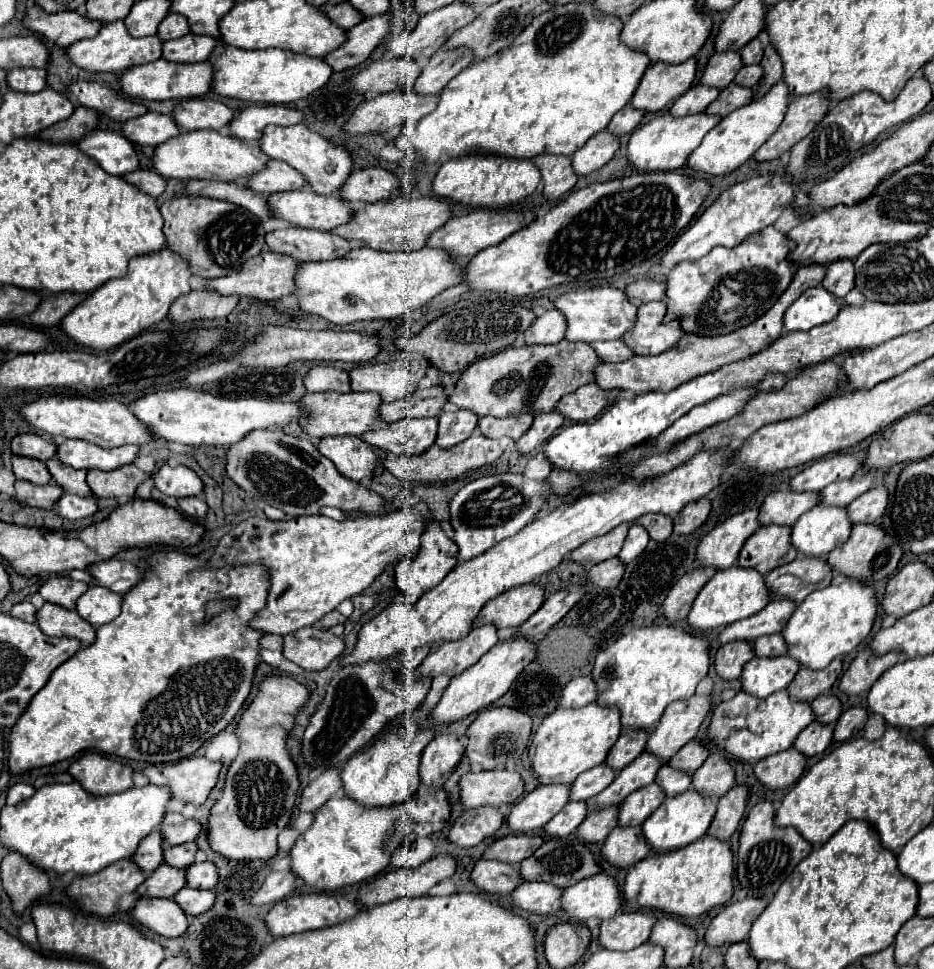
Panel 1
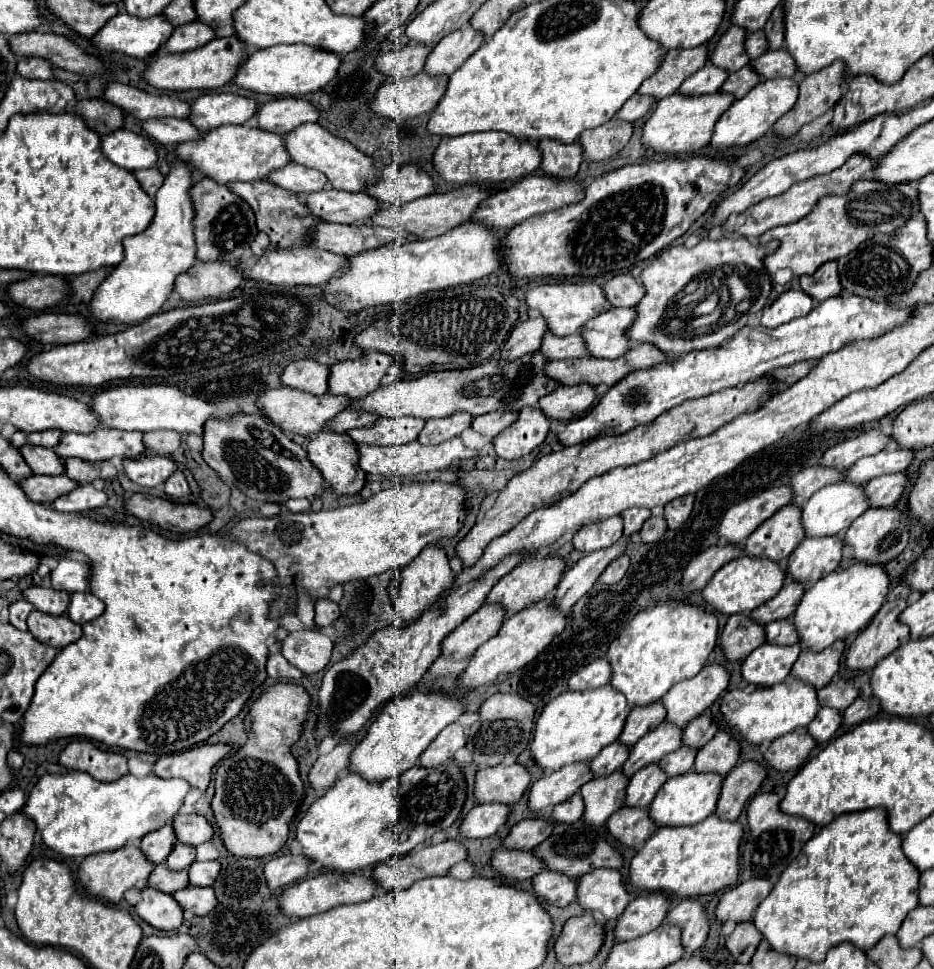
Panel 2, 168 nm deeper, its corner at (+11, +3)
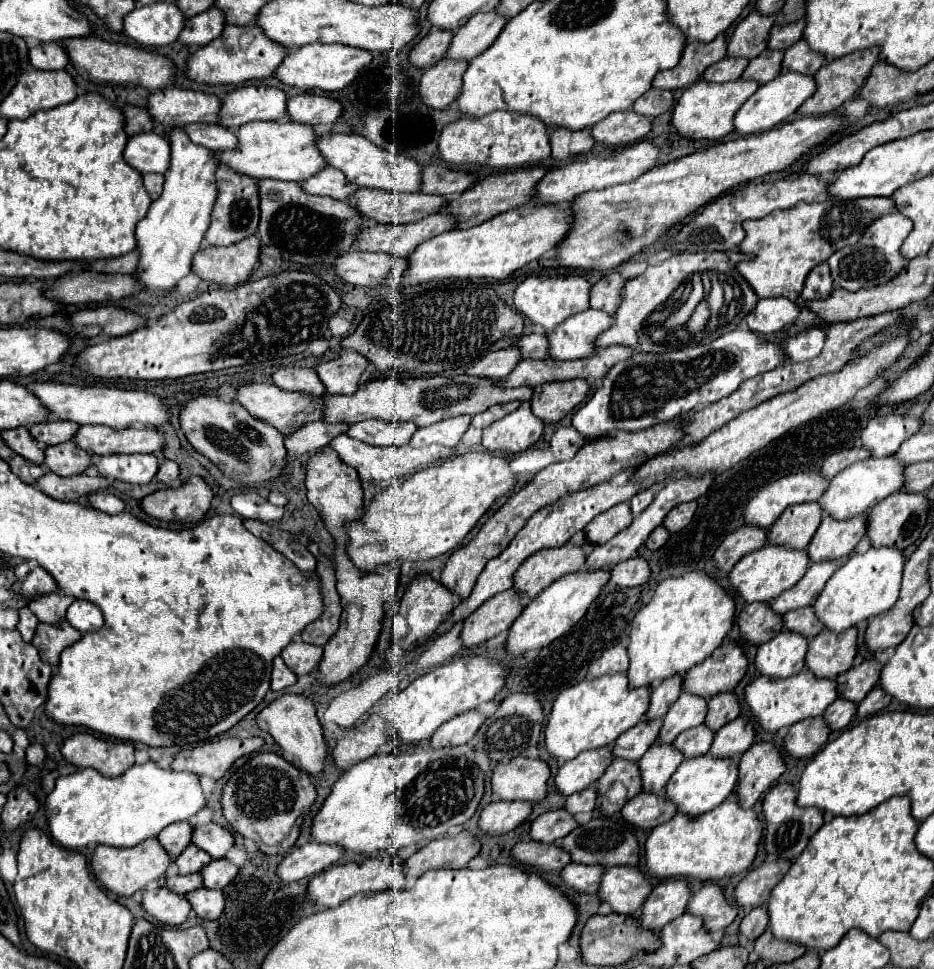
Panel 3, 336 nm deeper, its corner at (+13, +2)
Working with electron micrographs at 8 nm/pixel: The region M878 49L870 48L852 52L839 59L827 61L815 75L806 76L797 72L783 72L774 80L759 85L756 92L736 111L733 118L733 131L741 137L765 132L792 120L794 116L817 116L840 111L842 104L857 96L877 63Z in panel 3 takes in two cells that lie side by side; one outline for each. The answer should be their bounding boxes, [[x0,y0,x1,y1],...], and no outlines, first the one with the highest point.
[[795,48,878,116],[733,71,815,137]]

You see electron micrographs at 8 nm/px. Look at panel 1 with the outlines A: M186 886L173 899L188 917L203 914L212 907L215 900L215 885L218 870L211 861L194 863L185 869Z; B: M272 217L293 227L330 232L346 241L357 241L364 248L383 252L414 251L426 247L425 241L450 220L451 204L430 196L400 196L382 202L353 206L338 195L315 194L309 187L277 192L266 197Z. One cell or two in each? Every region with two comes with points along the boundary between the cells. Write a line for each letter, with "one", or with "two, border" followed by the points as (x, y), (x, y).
A: two, border (186, 886), (200, 889), (213, 890)
B: two, border (353, 208), (351, 216), (345, 223), (336, 225), (329, 231)

